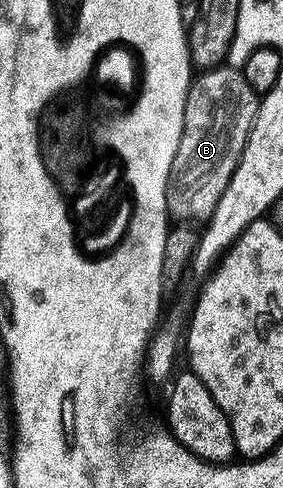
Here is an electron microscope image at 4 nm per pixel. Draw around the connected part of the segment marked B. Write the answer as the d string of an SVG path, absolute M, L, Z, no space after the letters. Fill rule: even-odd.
M221 68L201 73L193 81L188 93L182 142L178 144L178 156L174 156L174 168L170 172L168 181L168 217L173 223L207 223L218 208L218 200L222 200L222 192L226 192L242 160L242 152L246 152L246 144L250 140L250 132L256 123L262 98L247 83L244 73L239 69L228 69Z

